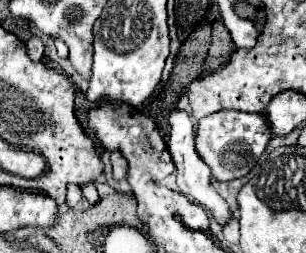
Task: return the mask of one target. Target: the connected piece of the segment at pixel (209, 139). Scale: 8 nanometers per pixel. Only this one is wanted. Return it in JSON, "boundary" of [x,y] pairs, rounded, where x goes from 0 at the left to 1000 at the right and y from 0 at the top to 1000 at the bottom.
{"boundary":[[[729,435],[676,455],[650,478],[644,597],[650,597],[650,621],[690,660],[696,708],[755,715],[755,708],[807,692],[827,668],[827,652],[866,597],[879,549],[886,549],[886,518],[879,518],[863,455],[778,435]]]}

